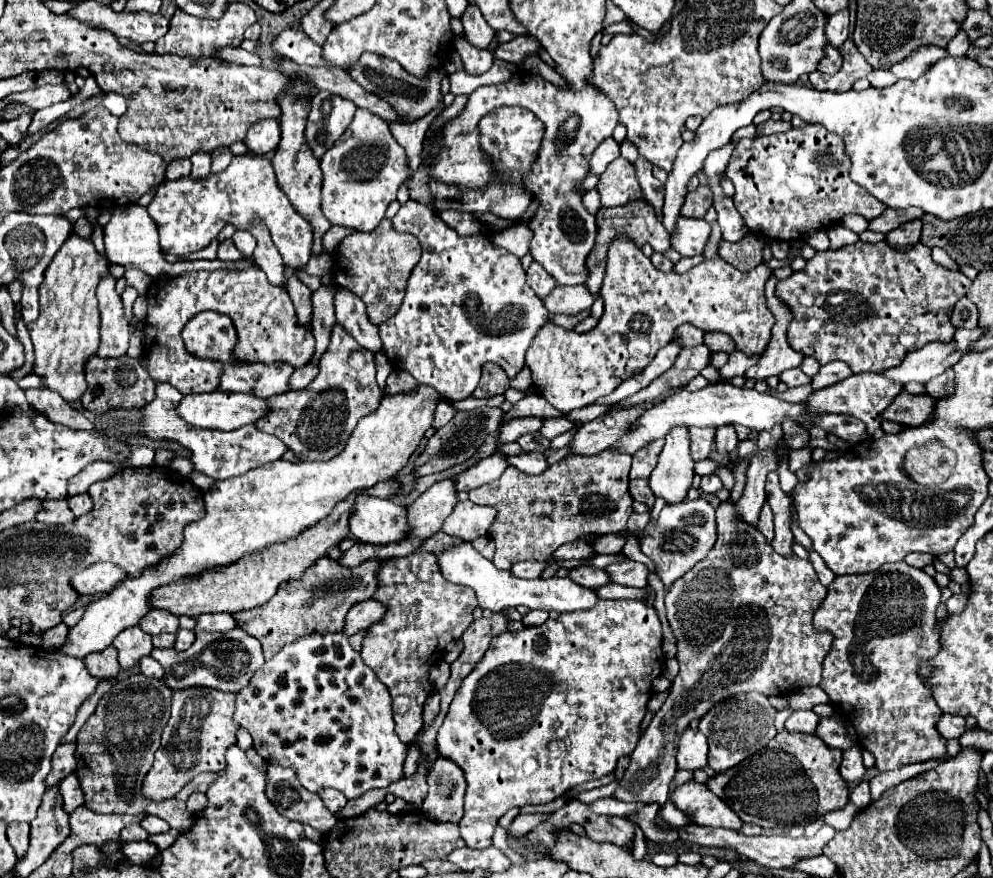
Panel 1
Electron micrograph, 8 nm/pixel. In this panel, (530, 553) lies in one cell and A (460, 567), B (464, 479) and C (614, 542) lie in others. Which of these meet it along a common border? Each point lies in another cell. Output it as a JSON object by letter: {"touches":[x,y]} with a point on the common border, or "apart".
{"A":{"touches":[498,568]},"B":{"touches":[489,482]},"C":{"touches":[608,533]}}

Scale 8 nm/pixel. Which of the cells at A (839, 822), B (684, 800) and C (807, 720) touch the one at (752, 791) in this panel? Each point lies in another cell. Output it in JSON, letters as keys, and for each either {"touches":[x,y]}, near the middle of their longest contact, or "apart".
{"A":{"touches":[835,810]},"B":{"touches":[724,802]},"C":{"touches":[798,732]}}

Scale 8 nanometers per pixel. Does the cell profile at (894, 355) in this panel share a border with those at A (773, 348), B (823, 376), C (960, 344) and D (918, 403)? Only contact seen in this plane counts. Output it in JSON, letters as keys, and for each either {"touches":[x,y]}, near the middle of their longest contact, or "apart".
{"A":{"touches":[790,321]},"B":{"touches":[843,363]},"C":{"touches":[920,348]},"D":"apart"}

